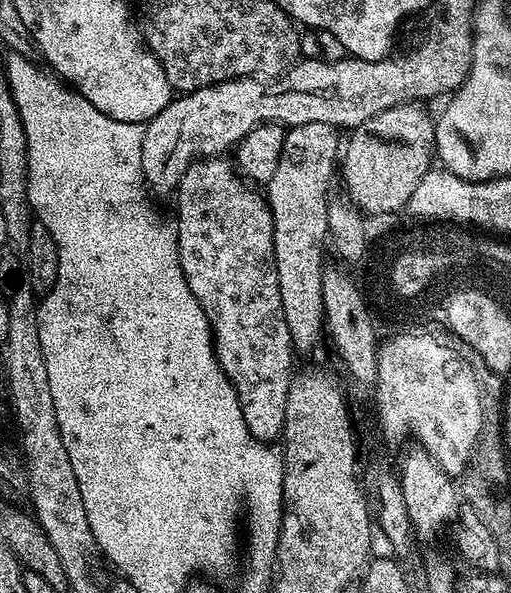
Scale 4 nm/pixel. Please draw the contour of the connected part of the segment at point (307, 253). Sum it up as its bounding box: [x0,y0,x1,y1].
[267,123,339,353]

